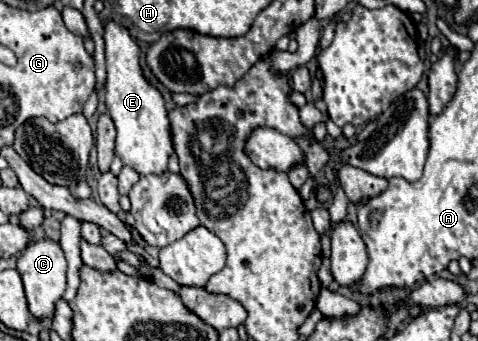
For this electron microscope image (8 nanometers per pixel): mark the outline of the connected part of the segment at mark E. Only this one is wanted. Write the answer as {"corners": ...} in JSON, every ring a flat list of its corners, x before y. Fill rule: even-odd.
{"corners":[[116,20,104,26,106,44,106,106,116,126,116,154,126,166,132,166,138,174,160,174,168,168,168,156,172,154,172,140,168,134,170,120,166,116,164,98,154,88,140,66,140,46,130,36,128,28]]}

